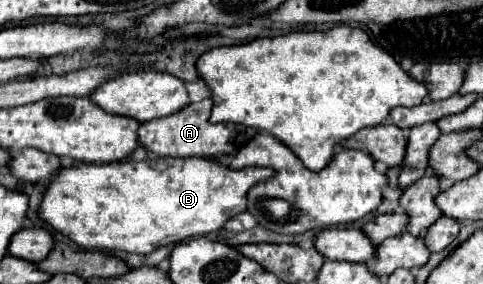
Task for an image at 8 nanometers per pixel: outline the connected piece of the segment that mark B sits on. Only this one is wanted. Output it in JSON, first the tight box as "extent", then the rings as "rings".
{"extent":[39,157,273,254],"rings":[[[161,157],[155,161],[113,162],[113,164],[87,164],[77,162],[75,166],[61,168],[51,184],[43,192],[39,204],[39,218],[47,222],[55,232],[67,236],[77,246],[85,250],[109,250],[109,252],[133,252],[149,254],[161,246],[183,242],[191,236],[201,236],[221,230],[221,226],[245,212],[247,208],[247,190],[253,188],[259,180],[265,180],[273,174],[271,168],[241,168],[231,170],[219,166],[207,158]]]}

